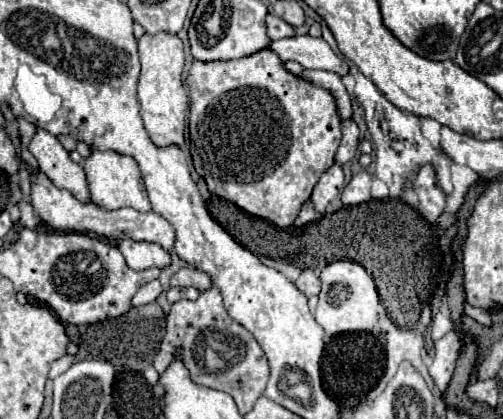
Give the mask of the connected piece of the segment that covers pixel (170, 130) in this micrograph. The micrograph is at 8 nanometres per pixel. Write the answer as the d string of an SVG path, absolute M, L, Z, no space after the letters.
M144 33L138 41L140 53L140 81L138 81L138 99L140 99L140 113L144 119L144 127L150 139L156 145L182 145L184 141L184 123L186 123L186 107L188 97L182 87L182 67L184 67L184 47L178 35L172 33Z

